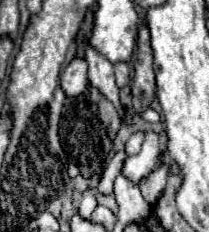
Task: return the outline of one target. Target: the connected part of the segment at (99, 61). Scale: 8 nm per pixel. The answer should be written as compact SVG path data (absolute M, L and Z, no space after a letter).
M92 47L86 49L86 61L88 61L90 85L96 87L118 111L122 110L122 104L118 99L118 87L114 83L114 67L112 67L112 63Z

